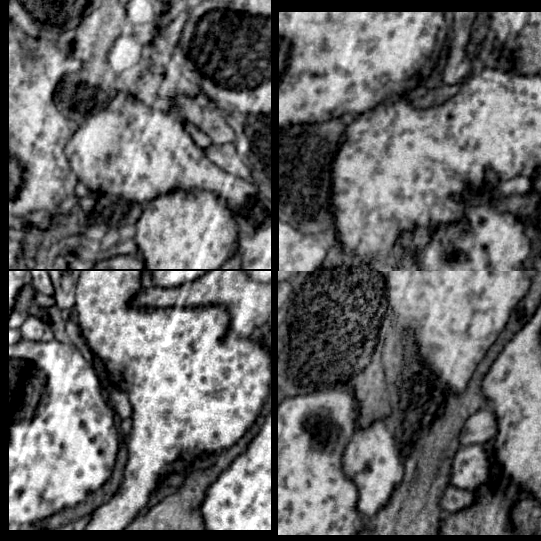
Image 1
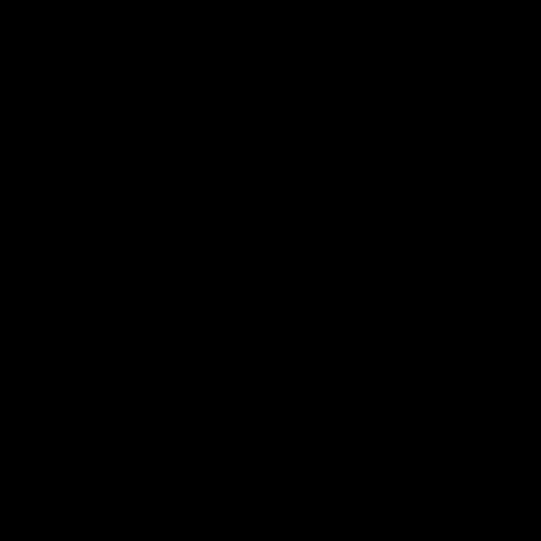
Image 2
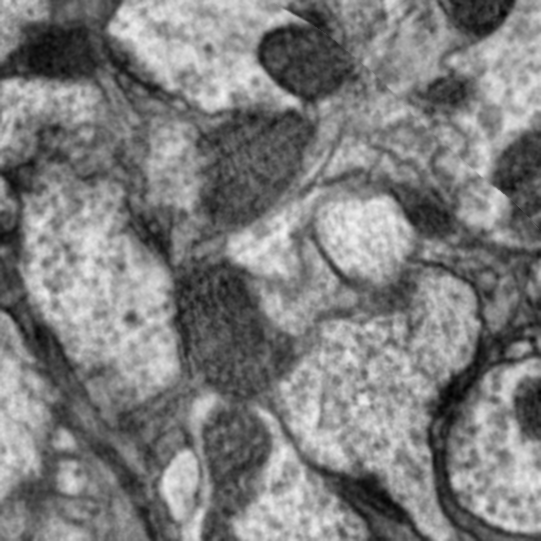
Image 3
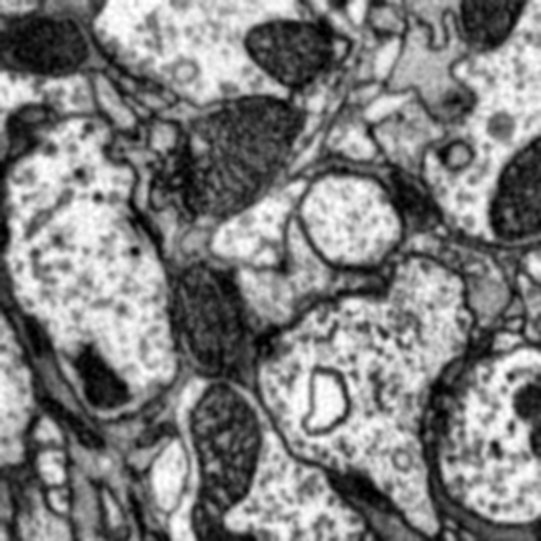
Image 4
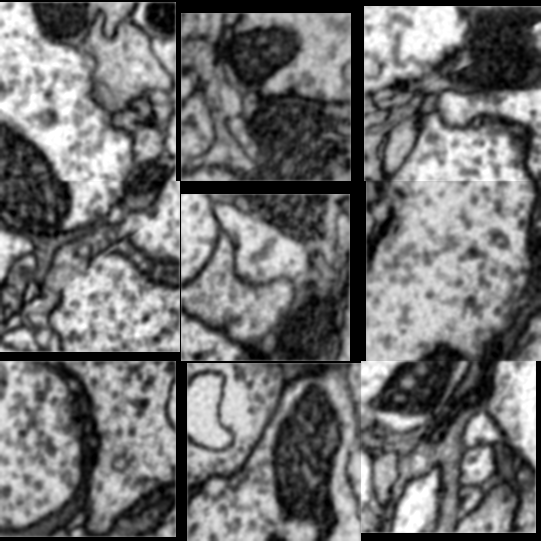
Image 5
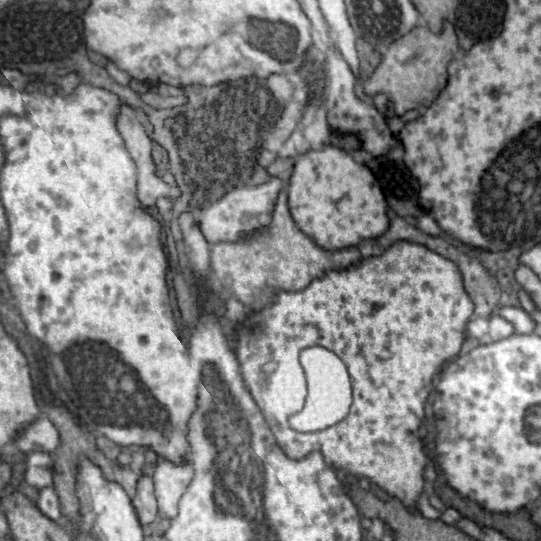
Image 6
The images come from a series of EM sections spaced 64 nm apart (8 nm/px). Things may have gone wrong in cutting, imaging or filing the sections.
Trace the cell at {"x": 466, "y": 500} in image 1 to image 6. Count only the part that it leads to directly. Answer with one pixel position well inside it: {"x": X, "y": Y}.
{"x": 47, "y": 501}

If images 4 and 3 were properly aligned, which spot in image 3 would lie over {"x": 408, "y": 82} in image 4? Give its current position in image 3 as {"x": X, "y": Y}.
{"x": 397, "y": 74}

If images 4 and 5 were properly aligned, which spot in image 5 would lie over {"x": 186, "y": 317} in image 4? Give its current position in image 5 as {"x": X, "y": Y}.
{"x": 329, "y": 339}

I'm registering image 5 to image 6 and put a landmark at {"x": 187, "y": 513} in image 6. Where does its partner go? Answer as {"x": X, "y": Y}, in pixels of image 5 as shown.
{"x": 351, "y": 515}

